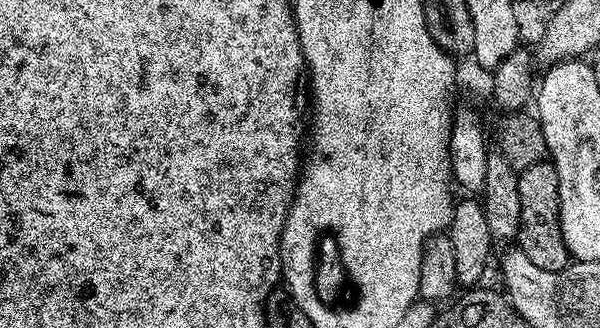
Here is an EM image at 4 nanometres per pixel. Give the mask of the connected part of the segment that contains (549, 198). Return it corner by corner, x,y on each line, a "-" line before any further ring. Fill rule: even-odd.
541,161
519,172
517,194
521,194
521,222
517,237
518,251
538,266
541,270
556,272
566,268
569,253
565,246
565,238
559,225
559,179
555,165

